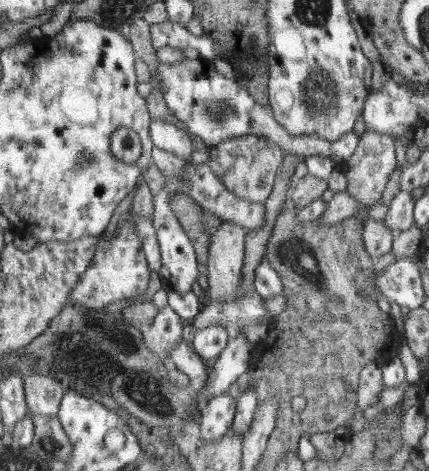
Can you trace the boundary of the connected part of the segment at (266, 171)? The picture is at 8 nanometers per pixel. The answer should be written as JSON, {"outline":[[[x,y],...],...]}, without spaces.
{"outline":[[[265,135],[234,137],[210,149],[209,164],[214,174],[233,194],[249,202],[265,202],[280,175],[284,162],[284,151]]]}

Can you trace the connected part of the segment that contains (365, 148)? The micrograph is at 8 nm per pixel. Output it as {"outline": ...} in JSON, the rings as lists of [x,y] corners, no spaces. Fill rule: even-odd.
{"outline":[[[365,132],[360,138],[357,150],[353,153],[350,160],[343,163],[343,173],[348,180],[346,191],[359,200],[359,213],[357,217],[363,223],[367,223],[369,218],[369,206],[373,206],[379,201],[381,194],[387,187],[388,180],[395,170],[395,150],[393,138],[385,134],[375,134],[374,132]]]}

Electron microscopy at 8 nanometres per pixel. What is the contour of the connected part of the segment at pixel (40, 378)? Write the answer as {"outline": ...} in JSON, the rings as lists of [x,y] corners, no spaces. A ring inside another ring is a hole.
{"outline":[[[32,370],[24,376],[24,388],[31,412],[51,417],[59,416],[65,394],[63,395],[63,388],[55,378],[37,374]]]}

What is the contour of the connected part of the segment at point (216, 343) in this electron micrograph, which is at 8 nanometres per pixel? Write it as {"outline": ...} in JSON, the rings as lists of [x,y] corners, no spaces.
{"outline":[[[209,325],[197,330],[193,346],[204,359],[216,359],[229,344],[232,332],[225,325]]]}

